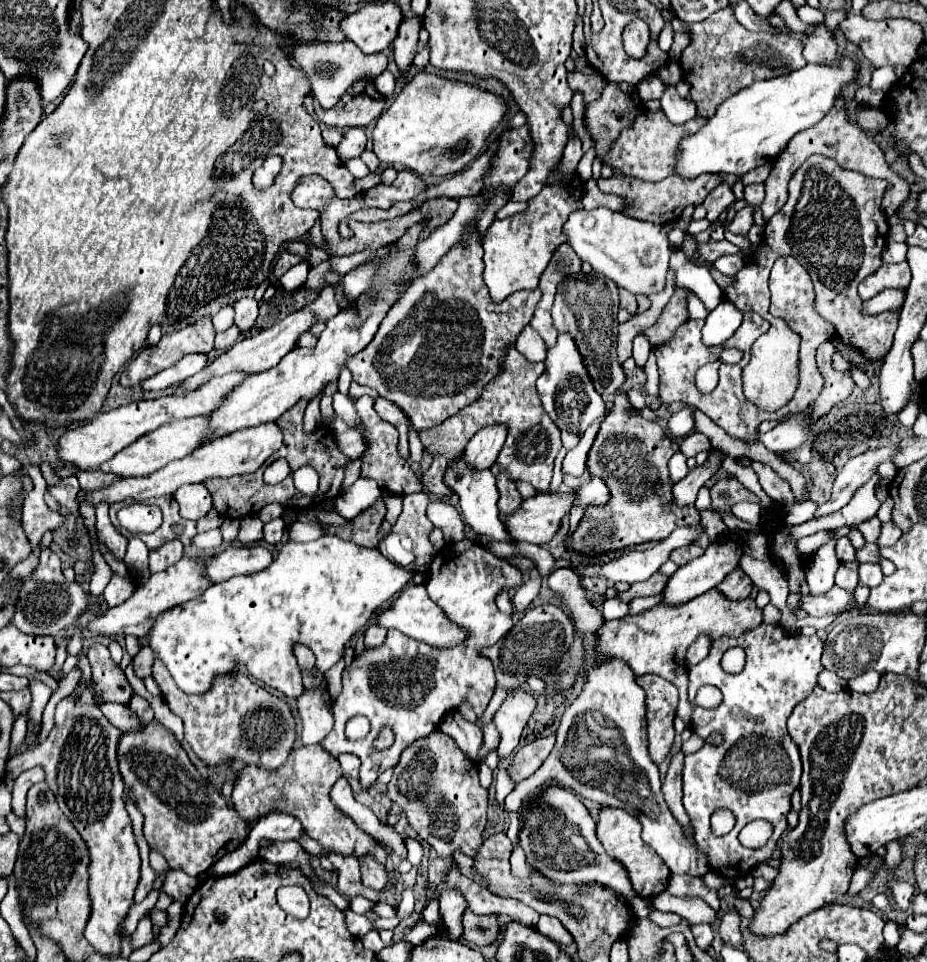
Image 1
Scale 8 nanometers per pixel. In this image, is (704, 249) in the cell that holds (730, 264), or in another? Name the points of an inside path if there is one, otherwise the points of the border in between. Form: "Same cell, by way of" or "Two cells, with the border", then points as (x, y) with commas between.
Two cells, with the border (713, 264), (721, 256), (738, 254), (740, 252)

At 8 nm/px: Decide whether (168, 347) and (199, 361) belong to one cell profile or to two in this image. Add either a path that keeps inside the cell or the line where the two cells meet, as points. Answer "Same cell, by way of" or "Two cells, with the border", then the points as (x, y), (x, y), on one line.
Two cells, with the border (139, 388), (145, 380), (174, 366), (179, 360), (183, 359), (183, 356), (190, 353), (209, 353)

